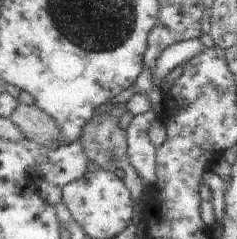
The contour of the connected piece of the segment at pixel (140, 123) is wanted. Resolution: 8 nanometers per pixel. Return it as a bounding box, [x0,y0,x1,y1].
[126,109,156,189]

